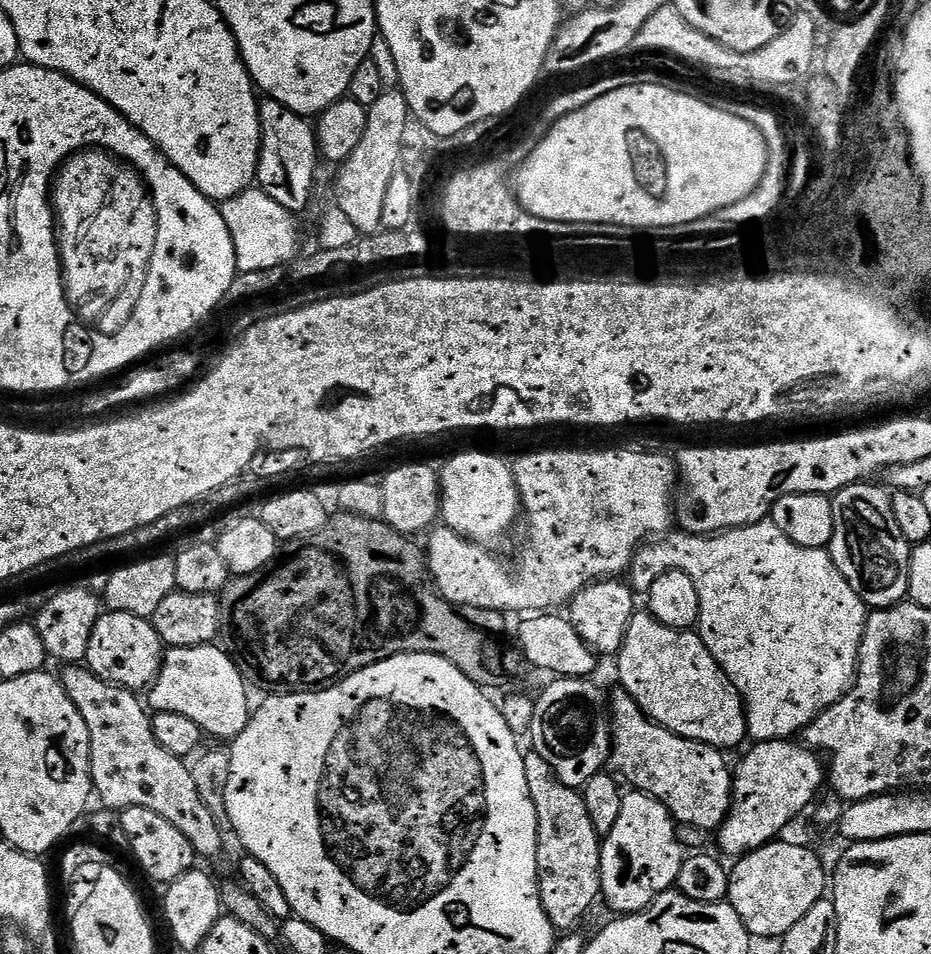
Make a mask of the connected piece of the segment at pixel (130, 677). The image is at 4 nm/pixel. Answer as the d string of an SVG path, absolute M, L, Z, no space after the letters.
M108 610L101 615L94 626L94 634L90 636L86 667L98 678L120 688L147 690L158 678L165 651L166 645L160 639L158 630L154 630L151 619Z

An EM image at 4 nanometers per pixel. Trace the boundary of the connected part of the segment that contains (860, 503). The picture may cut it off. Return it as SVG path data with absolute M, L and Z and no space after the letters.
M861 482L846 486L842 491L835 493L832 505L834 506L834 534L830 551L832 560L838 570L854 586L857 594L863 598L869 609L879 610L893 608L908 596L908 575L912 561L913 545L902 538L902 530L898 530L898 522L894 518L892 497L883 487L875 488L875 483Z

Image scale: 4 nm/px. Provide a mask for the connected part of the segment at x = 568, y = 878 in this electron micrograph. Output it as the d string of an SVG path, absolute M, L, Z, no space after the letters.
M535 750L524 752L526 782L530 786L530 798L536 807L538 834L536 835L536 861L538 862L538 882L540 883L540 901L557 933L568 934L572 928L601 899L600 890L600 837L594 822L590 820L590 810L586 810L583 795L577 789L566 786L556 777L550 762L542 758Z

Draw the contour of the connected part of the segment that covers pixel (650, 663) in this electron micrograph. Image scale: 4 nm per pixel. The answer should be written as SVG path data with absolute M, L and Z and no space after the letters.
M638 610L630 618L626 638L622 642L615 661L620 671L619 687L625 688L638 702L638 706L656 724L678 734L687 740L697 740L700 744L709 744L711 748L729 750L736 748L743 740L749 739L748 719L744 713L744 703L728 675L714 662L714 654L702 642L695 631L667 628L655 620L651 612Z

